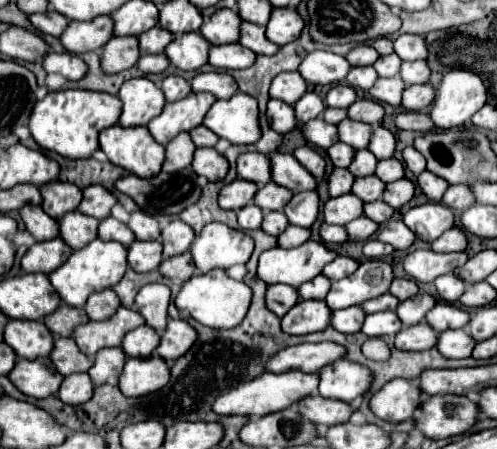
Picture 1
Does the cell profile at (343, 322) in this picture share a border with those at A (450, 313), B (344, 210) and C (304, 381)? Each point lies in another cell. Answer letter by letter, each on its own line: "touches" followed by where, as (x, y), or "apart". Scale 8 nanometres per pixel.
A: apart
B: apart
C: apart

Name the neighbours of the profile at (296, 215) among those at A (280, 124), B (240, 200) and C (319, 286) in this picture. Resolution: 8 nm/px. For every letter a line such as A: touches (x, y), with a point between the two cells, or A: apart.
A: apart
B: apart
C: apart

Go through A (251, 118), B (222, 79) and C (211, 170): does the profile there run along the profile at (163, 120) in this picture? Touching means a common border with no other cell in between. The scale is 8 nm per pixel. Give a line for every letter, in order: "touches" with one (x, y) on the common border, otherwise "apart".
A: touches (208, 111)
B: touches (206, 92)
C: apart

